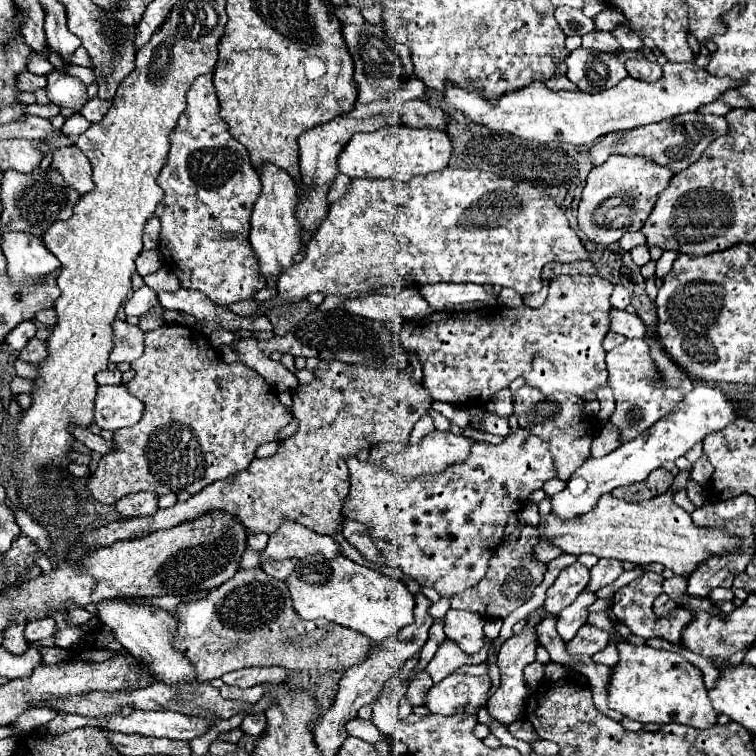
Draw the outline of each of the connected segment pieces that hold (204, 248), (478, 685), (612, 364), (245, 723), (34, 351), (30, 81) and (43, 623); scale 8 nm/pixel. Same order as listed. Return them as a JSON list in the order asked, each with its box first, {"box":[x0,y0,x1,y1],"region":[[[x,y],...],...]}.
[{"box":[155,73,265,305],"region":[[[213,73],[197,77],[189,89],[187,109],[171,133],[169,159],[157,177],[157,185],[165,191],[165,197],[155,211],[161,221],[159,253],[165,267],[169,267],[181,281],[181,287],[201,291],[215,305],[231,305],[237,301],[253,299],[253,295],[265,287],[265,279],[259,271],[257,257],[249,243],[249,215],[253,203],[261,193],[261,181],[247,149],[231,137],[229,125],[219,115],[219,99],[213,87]]]},{"box":[423,673,491,715],"region":[[[453,673],[443,681],[435,683],[423,699],[423,705],[431,713],[455,715],[455,713],[477,713],[477,709],[487,701],[491,689],[489,677],[473,677]]]},{"box":[607,339,683,441],"region":[[[627,339],[623,345],[611,349],[607,353],[607,373],[609,387],[613,389],[617,401],[611,423],[621,431],[621,441],[635,439],[647,427],[655,425],[663,415],[667,415],[679,401],[683,401],[683,393],[677,387],[657,385],[659,381],[665,381],[665,377],[655,365],[649,345],[643,339]]]},{"box":[241,713,265,737],"region":[[[263,713],[247,715],[247,717],[241,721],[241,729],[243,729],[247,735],[259,737],[259,735],[265,731],[265,715],[263,715]]]},{"box":[19,337,47,363],"region":[[[33,337],[33,339],[27,343],[27,347],[19,353],[19,359],[29,361],[29,363],[39,363],[39,361],[43,361],[45,357],[47,357],[47,341],[37,339],[37,337]]]},{"box":[17,71,47,91],"region":[[[25,71],[25,73],[21,73],[19,75],[19,79],[17,79],[17,87],[19,87],[19,91],[37,91],[37,89],[43,89],[47,85],[47,79],[45,79],[45,75],[33,75],[33,73],[29,73],[29,71]]]},{"box":[25,617,57,643],"region":[[[47,617],[47,619],[35,619],[31,623],[25,625],[25,639],[31,643],[31,641],[39,641],[39,639],[45,639],[45,637],[51,637],[53,633],[57,631],[57,623]]]}]

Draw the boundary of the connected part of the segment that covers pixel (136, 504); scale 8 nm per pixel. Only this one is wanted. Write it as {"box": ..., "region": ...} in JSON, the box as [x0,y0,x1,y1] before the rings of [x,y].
{"box":[115,493,157,519],"region":[[[131,493],[115,503],[115,509],[123,519],[147,517],[157,511],[157,495],[153,493]]]}

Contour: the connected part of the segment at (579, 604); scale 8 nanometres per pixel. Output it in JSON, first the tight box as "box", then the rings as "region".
{"box":[557,591,595,643],"region":[[[583,591],[569,607],[565,607],[559,617],[557,617],[557,631],[559,631],[559,637],[569,643],[579,627],[583,627],[587,623],[587,615],[589,615],[589,605],[595,603],[595,593],[591,591]]]}

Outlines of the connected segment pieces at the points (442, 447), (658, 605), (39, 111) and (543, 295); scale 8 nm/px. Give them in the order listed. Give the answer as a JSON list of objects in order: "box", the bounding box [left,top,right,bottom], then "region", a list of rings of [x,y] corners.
[{"box":[383,431,471,477],"region":[[[431,431],[417,445],[409,445],[401,453],[385,457],[383,465],[405,477],[431,475],[443,471],[449,463],[465,459],[469,447],[471,443],[461,435],[453,435],[451,431]]]},{"box":[655,595,681,617],"region":[[[659,595],[657,599],[655,599],[655,615],[659,615],[659,617],[667,617],[667,615],[671,615],[671,611],[675,611],[675,609],[679,609],[681,605],[679,603],[675,603],[669,595]]]},{"box":[27,103,59,119],"region":[[[35,103],[35,105],[27,105],[27,115],[37,115],[37,117],[49,119],[49,117],[59,115],[59,107],[53,103],[49,103],[49,105],[37,105]]]},{"box":[523,281,549,307],"region":[[[543,281],[543,289],[539,291],[539,293],[535,293],[535,295],[529,295],[529,297],[523,297],[523,301],[525,301],[525,305],[529,305],[529,307],[541,307],[547,299],[549,290],[549,281]]]}]

